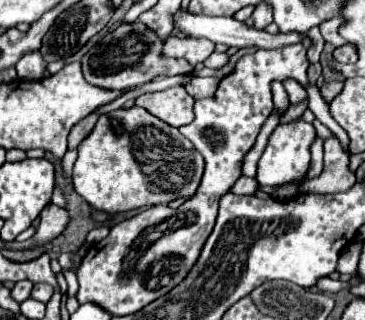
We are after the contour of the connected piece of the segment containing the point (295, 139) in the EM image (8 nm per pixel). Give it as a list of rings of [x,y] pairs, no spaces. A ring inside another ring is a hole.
[[[300,117],[290,121],[290,123],[280,123],[270,139],[268,145],[258,161],[258,179],[262,185],[280,185],[280,183],[290,183],[300,177],[304,177],[308,165],[310,165],[310,145],[316,139],[316,131],[310,123],[302,121]]]

